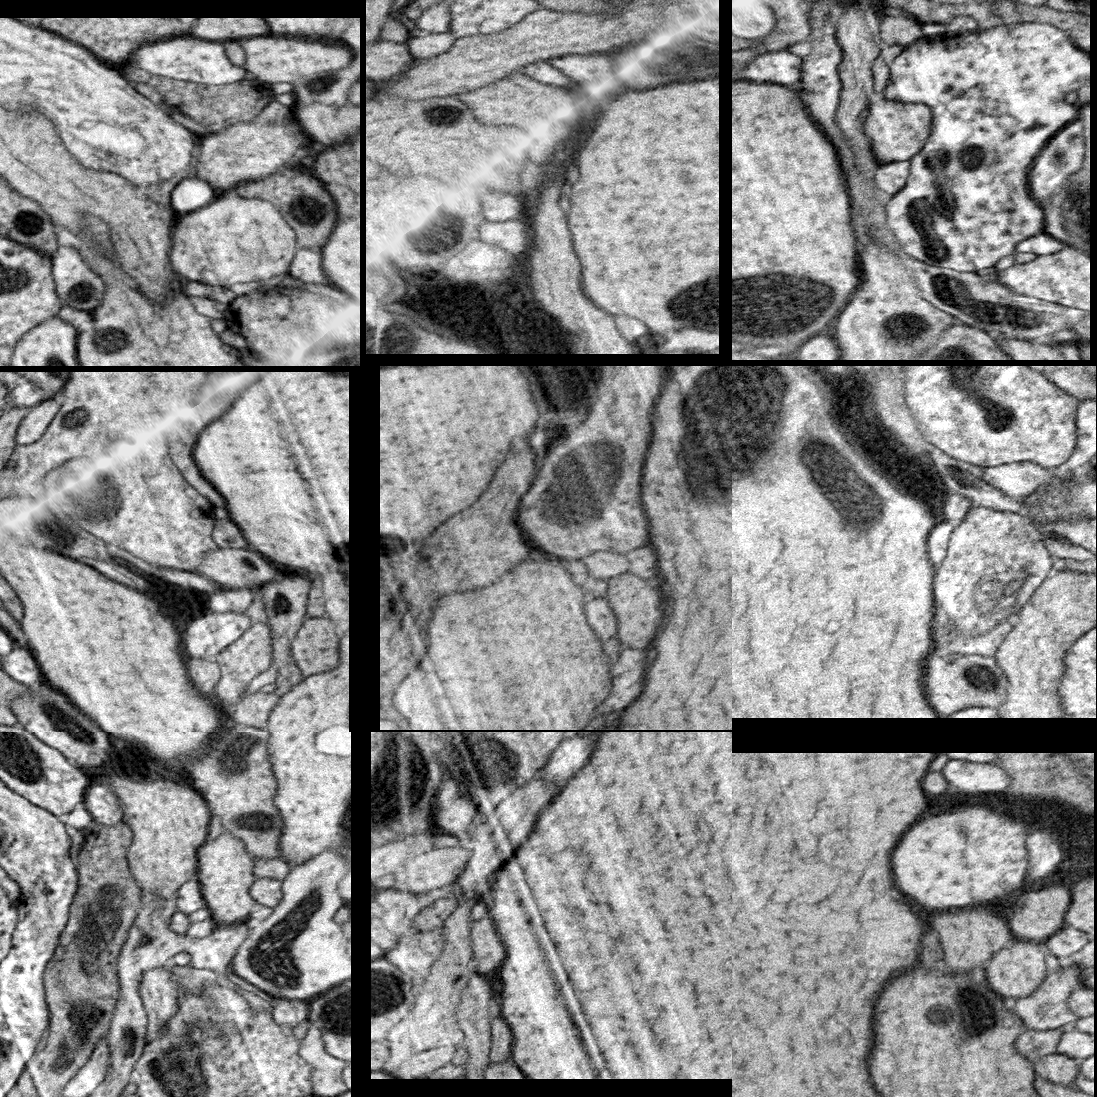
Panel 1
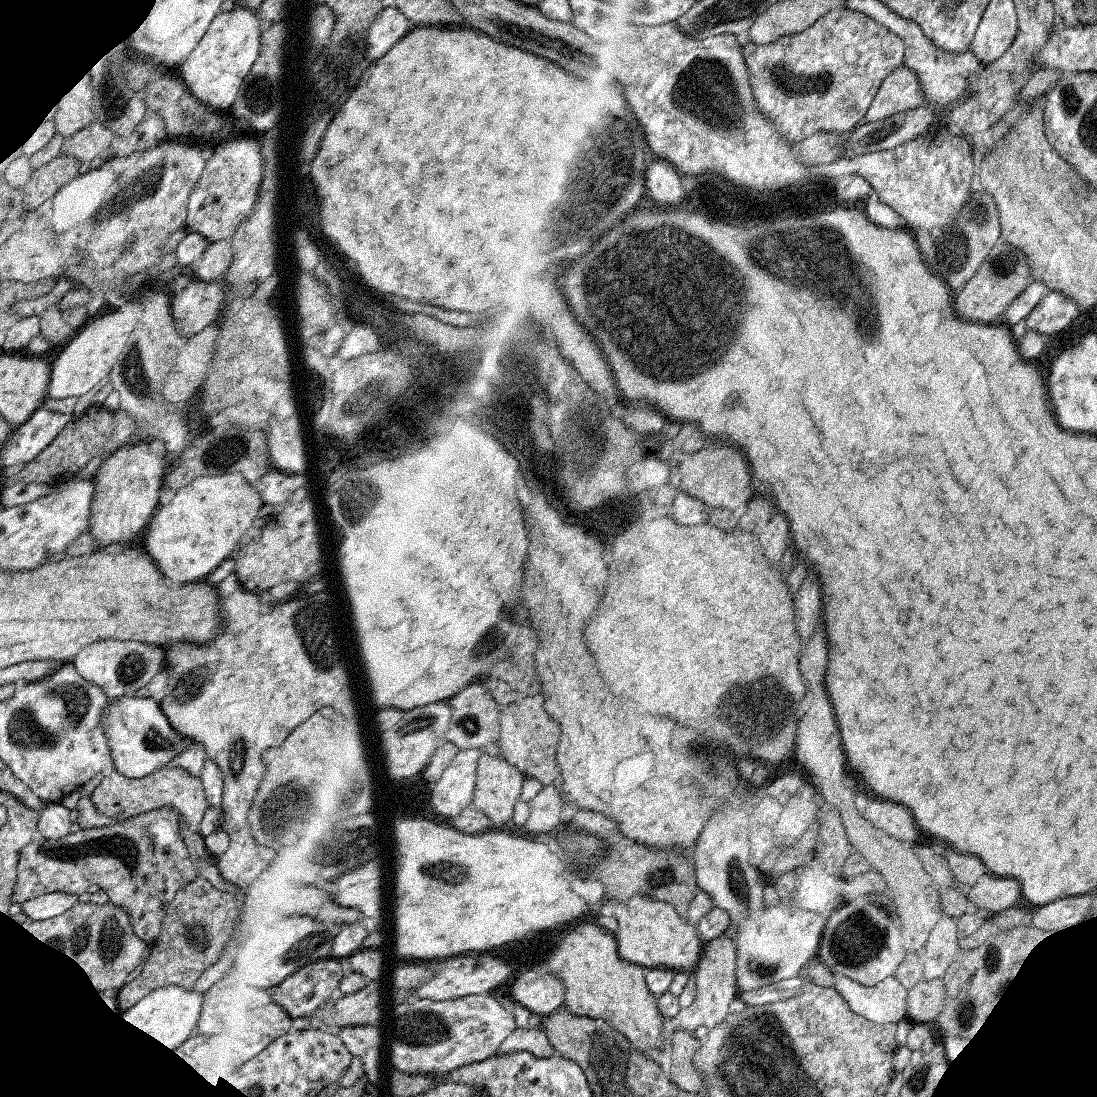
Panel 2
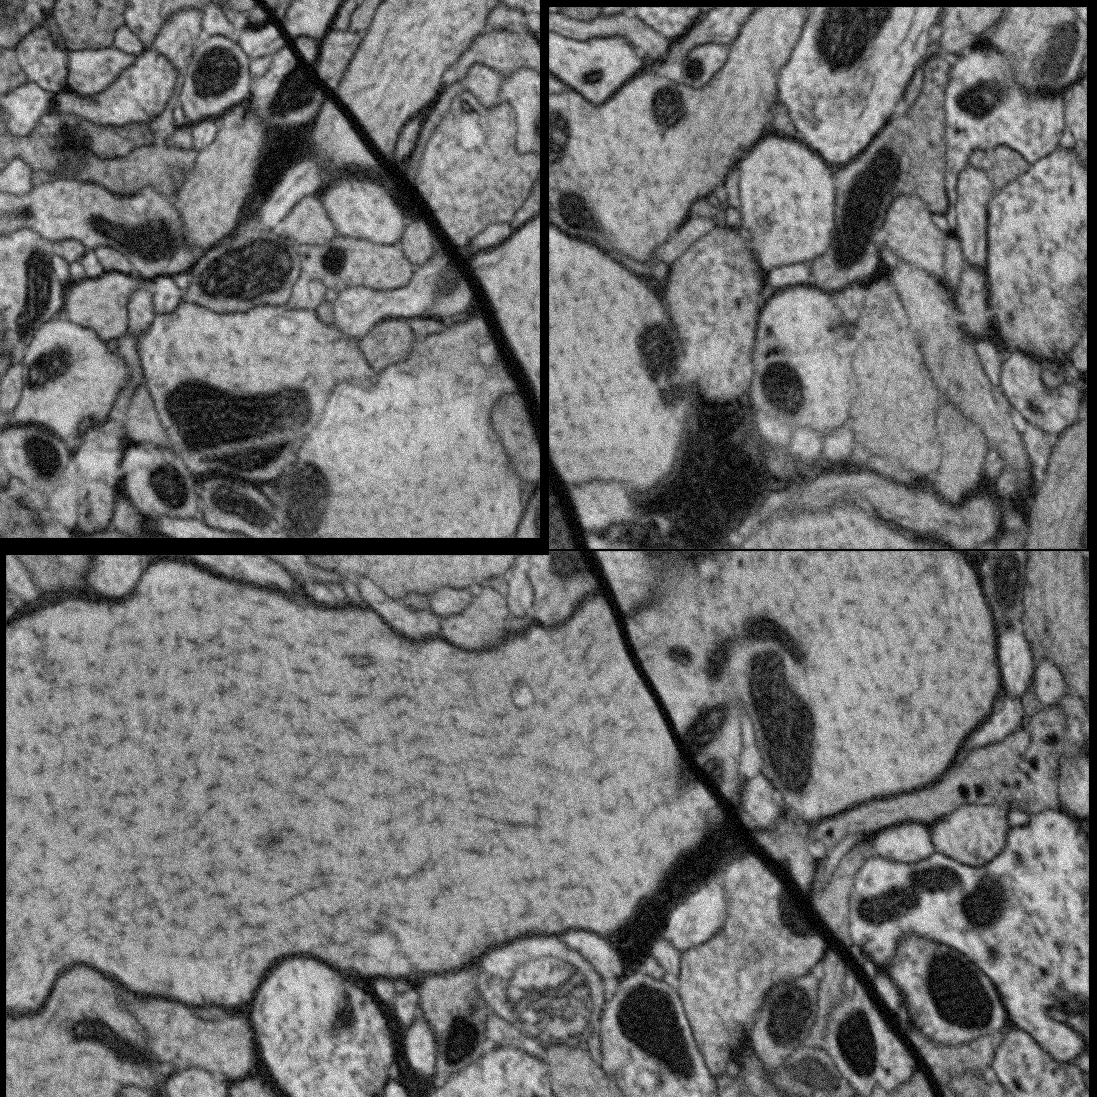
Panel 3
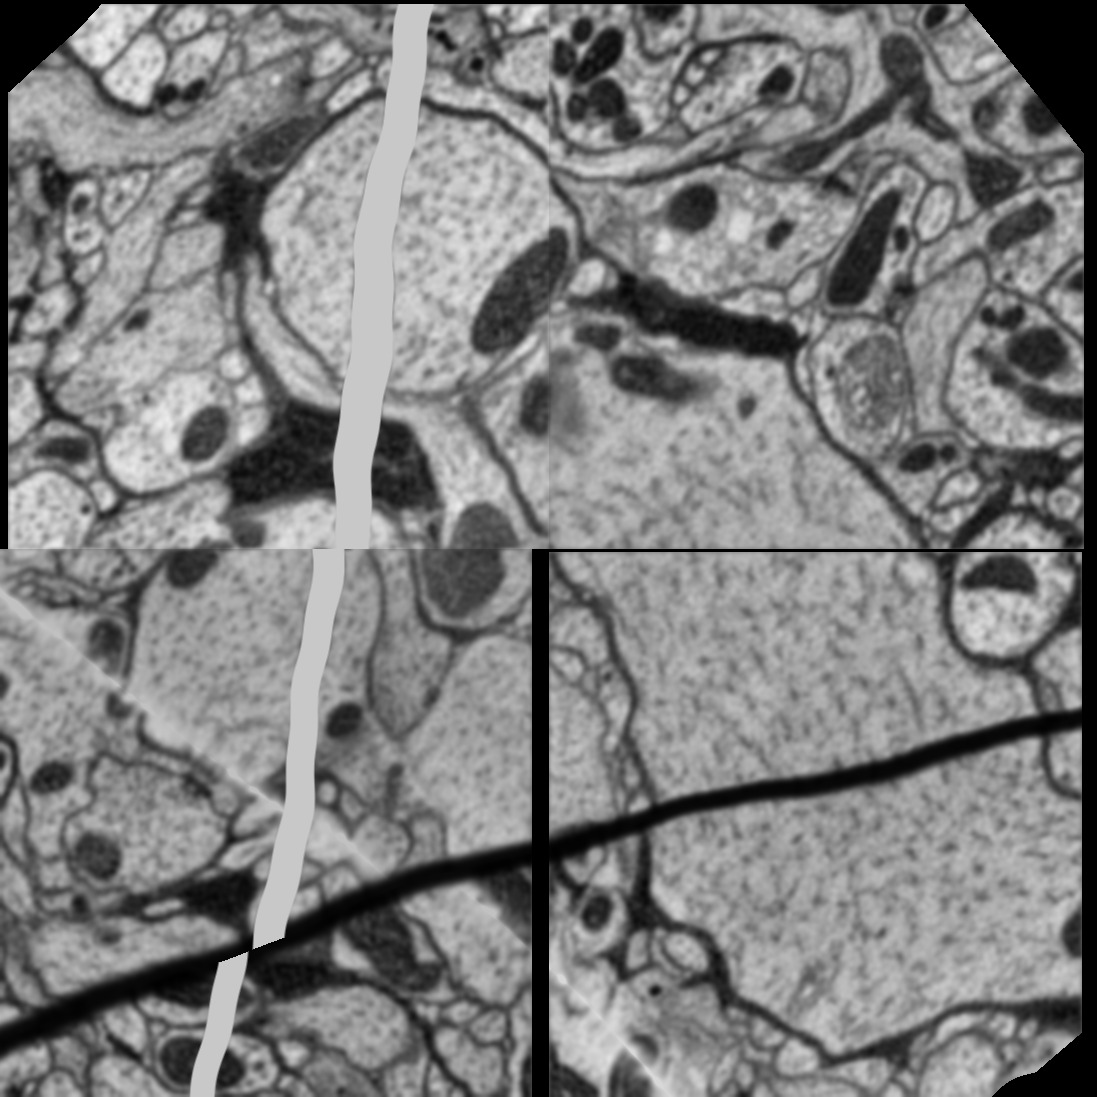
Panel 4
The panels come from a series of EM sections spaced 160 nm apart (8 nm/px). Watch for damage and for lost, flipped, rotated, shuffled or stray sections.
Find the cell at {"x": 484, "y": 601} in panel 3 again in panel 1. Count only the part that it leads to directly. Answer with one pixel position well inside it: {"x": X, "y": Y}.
{"x": 639, "y": 607}

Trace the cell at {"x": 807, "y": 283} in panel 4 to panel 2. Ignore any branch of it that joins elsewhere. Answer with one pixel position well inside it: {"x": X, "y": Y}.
{"x": 902, "y": 91}

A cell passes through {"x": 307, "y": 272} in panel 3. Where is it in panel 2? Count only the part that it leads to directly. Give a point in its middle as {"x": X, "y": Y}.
{"x": 497, "y": 791}

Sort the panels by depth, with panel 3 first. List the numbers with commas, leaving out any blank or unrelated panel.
3, 4, 1, 2

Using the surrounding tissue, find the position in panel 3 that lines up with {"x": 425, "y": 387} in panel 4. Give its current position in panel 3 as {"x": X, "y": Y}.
{"x": 744, "y": 589}

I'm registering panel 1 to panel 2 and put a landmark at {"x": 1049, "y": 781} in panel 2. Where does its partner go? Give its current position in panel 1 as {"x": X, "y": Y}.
{"x": 618, "y": 1035}

